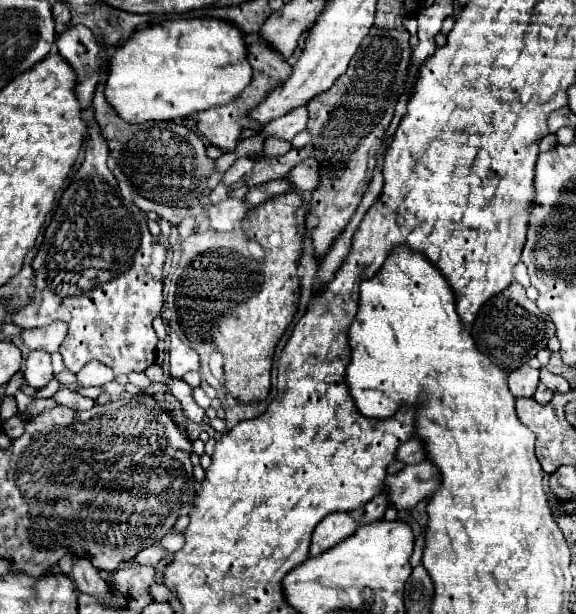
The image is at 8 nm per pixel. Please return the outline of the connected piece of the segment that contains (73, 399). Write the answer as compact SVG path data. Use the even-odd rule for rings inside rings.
M61 387L61 389L53 395L53 399L55 399L55 403L57 403L57 405L65 405L65 407L71 407L71 409L75 409L75 411L91 409L91 407L95 405L95 401L93 401L93 399L83 397L81 393L71 391L71 389L67 389L67 387Z

